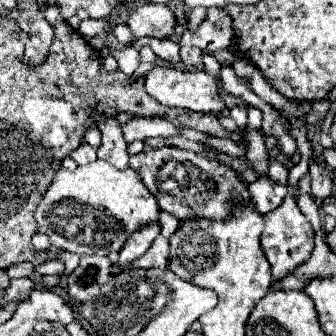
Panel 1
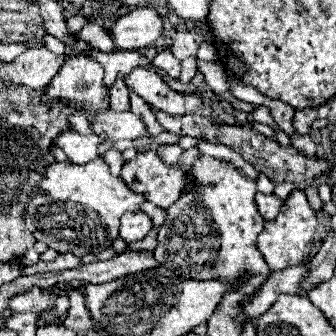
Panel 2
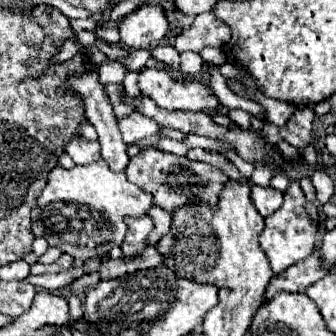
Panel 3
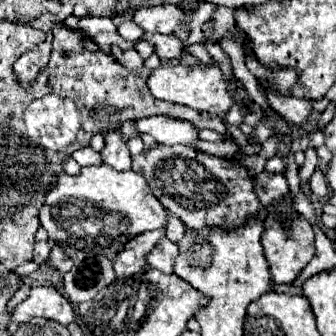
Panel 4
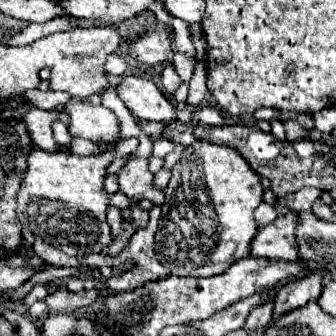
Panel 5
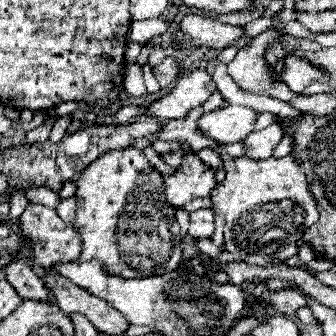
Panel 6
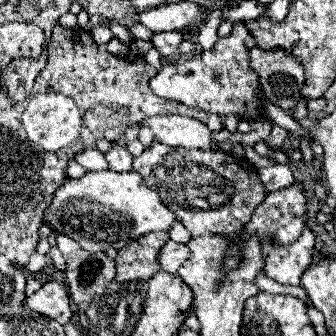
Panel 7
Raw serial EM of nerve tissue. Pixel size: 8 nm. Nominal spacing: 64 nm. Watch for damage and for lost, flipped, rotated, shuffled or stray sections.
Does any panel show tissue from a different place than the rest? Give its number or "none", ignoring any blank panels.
none

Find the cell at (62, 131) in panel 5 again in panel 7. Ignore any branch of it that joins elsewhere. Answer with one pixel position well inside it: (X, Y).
(93, 160)

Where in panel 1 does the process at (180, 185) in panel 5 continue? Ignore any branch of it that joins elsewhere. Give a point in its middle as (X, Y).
(227, 257)

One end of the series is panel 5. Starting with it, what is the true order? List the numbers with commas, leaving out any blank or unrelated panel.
5, 6, 2, 3, 1, 4, 7

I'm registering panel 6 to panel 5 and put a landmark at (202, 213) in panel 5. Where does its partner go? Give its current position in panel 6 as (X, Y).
(133, 213)

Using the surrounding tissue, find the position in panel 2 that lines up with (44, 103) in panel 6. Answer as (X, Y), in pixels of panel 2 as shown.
(291, 103)

